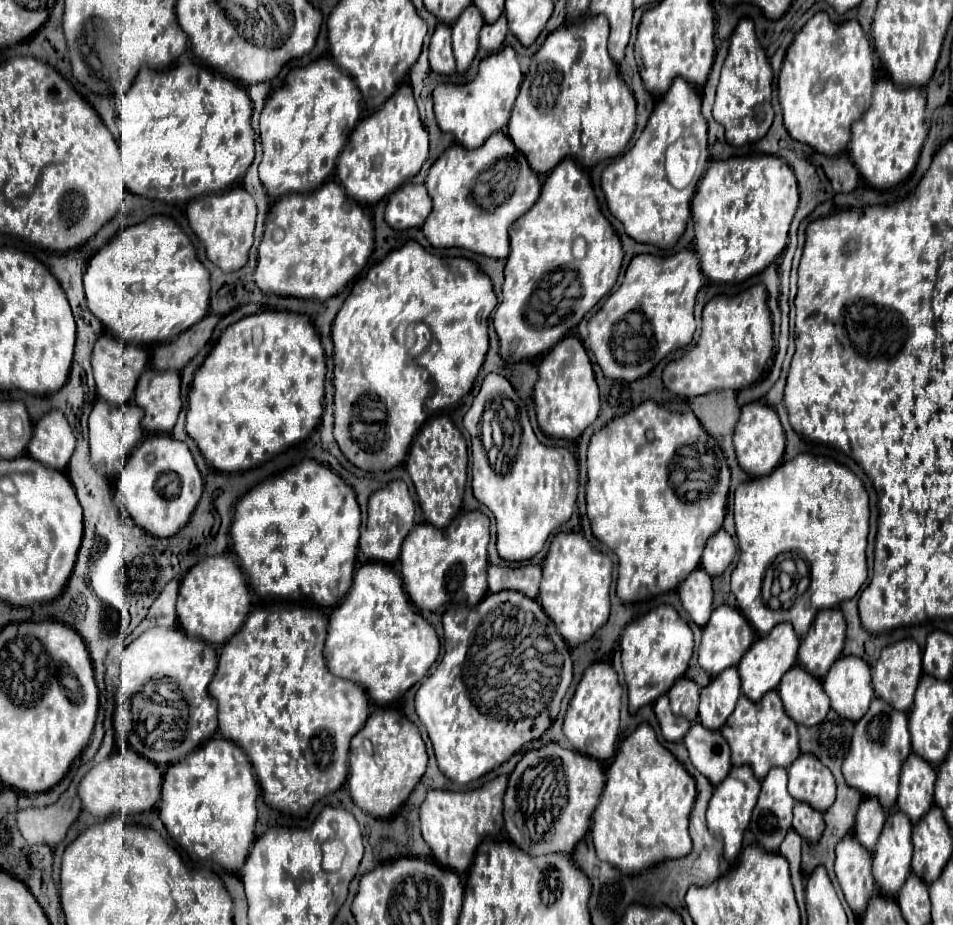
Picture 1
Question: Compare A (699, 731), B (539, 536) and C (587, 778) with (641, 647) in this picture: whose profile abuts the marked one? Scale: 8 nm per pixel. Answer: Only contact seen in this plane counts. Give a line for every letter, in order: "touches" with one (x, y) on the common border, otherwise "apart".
A: apart
B: apart
C: apart

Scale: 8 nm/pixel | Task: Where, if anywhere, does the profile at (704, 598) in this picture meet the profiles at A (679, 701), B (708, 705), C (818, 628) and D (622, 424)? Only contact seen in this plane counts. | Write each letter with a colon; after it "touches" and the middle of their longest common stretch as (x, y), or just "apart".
A: apart
B: apart
C: apart
D: touches (687, 576)

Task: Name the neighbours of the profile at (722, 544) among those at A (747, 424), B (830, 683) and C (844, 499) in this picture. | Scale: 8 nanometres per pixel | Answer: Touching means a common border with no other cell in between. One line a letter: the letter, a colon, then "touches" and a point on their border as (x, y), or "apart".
A: apart
B: apart
C: touches (737, 551)

